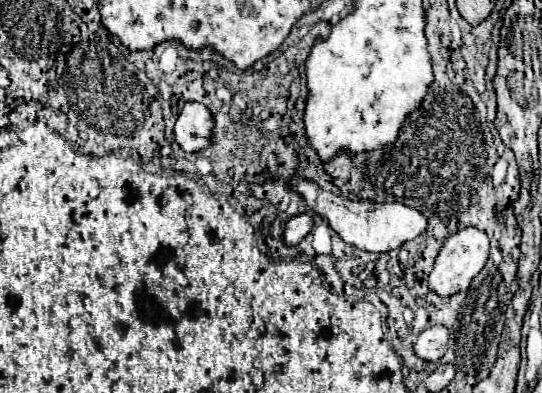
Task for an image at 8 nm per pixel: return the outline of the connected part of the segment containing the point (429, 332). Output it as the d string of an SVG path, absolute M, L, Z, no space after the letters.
M443 325L429 327L417 337L415 353L423 361L439 361L447 351L447 341L449 341L449 331Z

